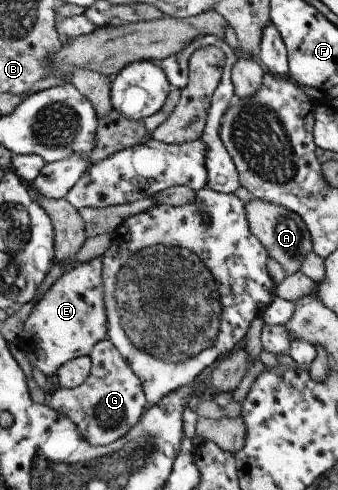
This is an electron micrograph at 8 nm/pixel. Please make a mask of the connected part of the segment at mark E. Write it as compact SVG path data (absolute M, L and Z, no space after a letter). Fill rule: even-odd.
M101 257L73 263L38 300L31 315L25 320L23 334L17 343L27 354L31 366L38 368L46 378L56 375L65 362L91 353L97 342L108 339L101 268Z

